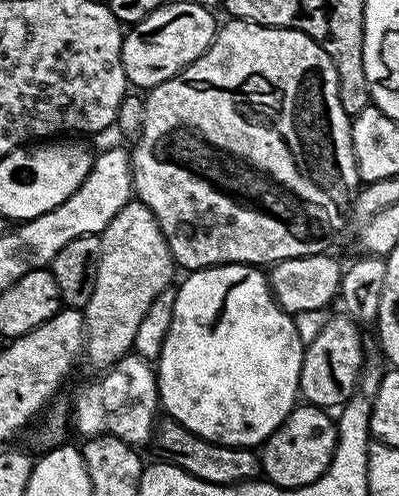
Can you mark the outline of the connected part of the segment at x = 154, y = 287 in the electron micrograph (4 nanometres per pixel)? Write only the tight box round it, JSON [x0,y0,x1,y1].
[84,199,176,371]

